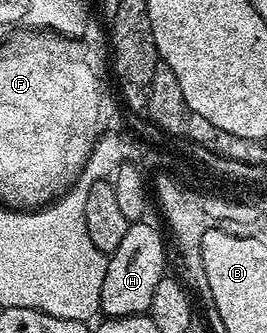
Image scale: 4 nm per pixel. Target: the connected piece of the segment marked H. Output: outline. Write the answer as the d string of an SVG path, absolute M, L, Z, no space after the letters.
M150 222L130 223L123 242L108 253L103 278L103 294L100 311L106 317L139 316L148 313L155 286L167 275L165 268L165 240L161 232Z

